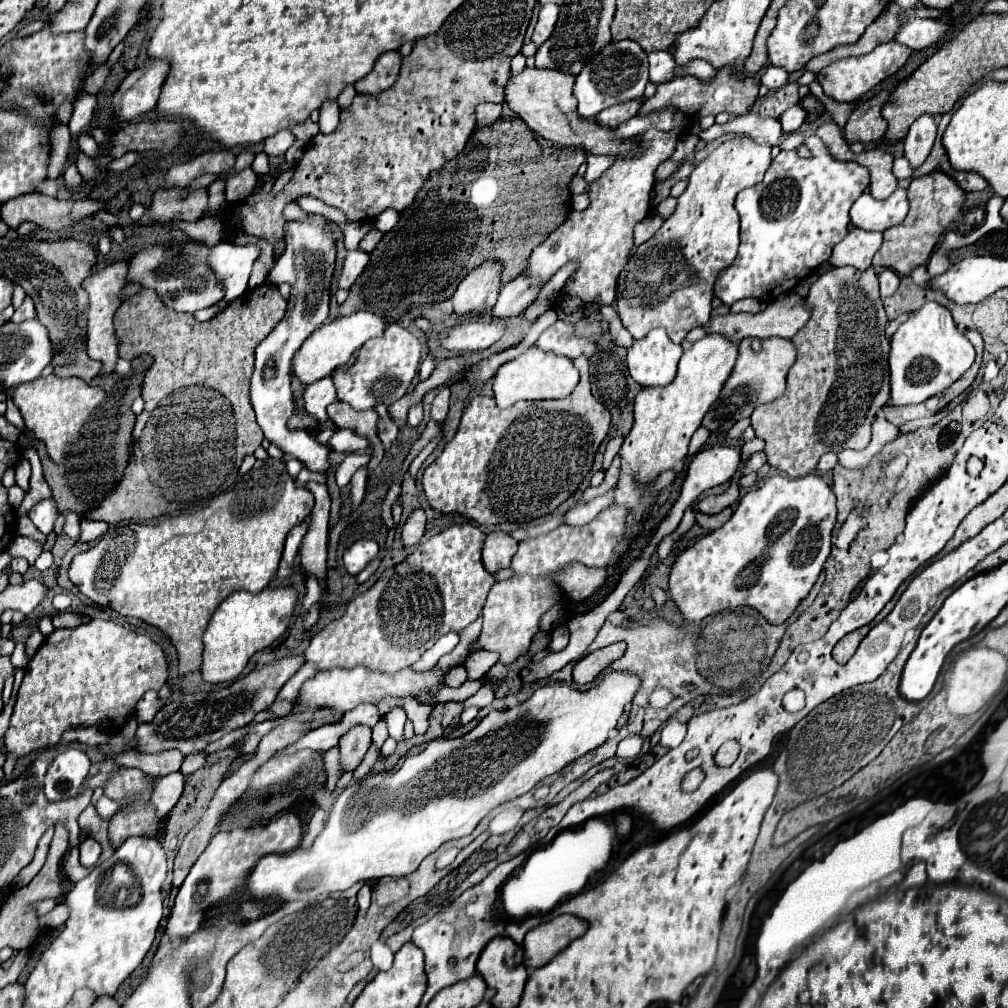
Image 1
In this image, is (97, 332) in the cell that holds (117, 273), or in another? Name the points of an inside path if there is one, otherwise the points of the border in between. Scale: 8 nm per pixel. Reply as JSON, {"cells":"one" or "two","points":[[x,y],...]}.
{"cells":"one","points":[[103,314]]}

